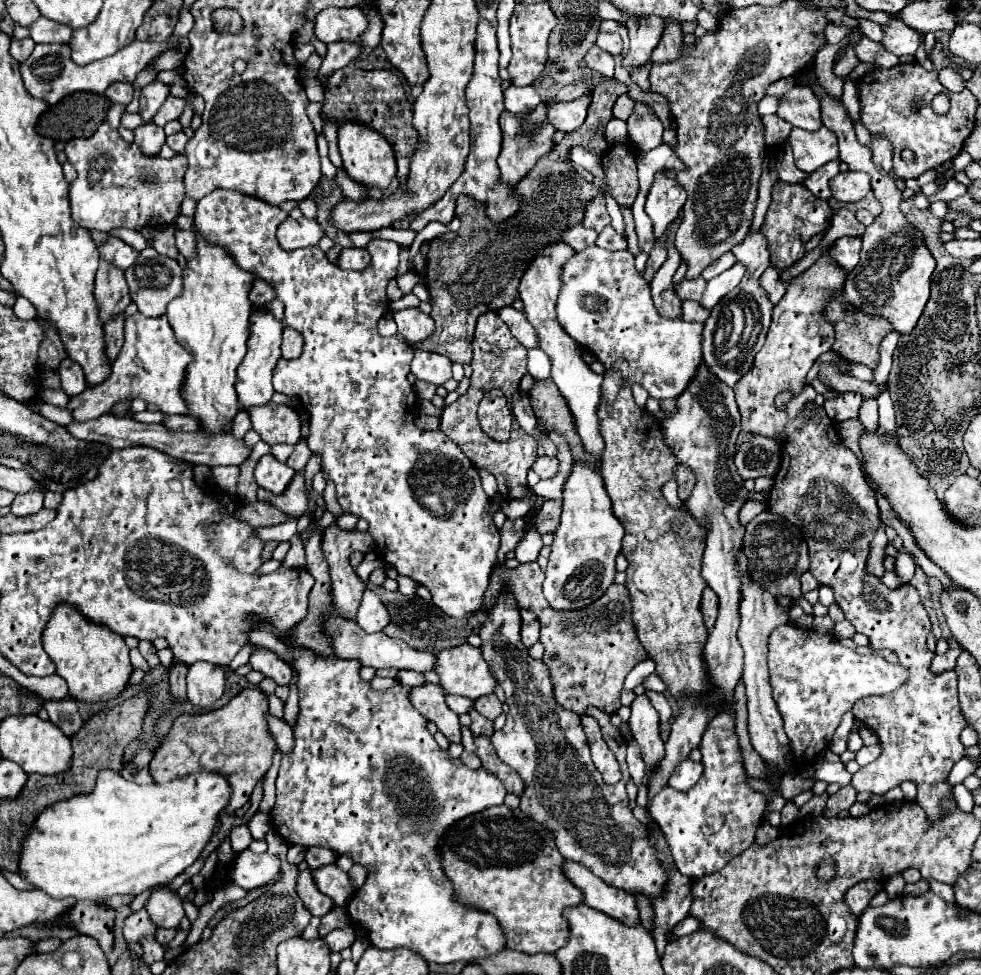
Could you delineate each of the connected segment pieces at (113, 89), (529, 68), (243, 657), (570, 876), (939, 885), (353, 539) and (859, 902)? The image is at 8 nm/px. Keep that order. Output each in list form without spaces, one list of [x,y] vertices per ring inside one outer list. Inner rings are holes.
[[[115,82],[111,84],[107,90],[105,90],[105,96],[111,100],[111,102],[117,102],[117,104],[129,104],[129,100],[133,100],[133,86],[131,84],[125,84],[125,82]]]
[[[539,2],[539,4],[531,4],[531,6],[523,6],[523,4],[515,6],[515,12],[511,16],[511,26],[509,26],[513,58],[507,66],[507,70],[511,76],[511,84],[529,86],[529,84],[533,84],[535,78],[541,76],[541,72],[545,68],[545,60],[547,60],[547,38],[553,30],[553,24],[557,24],[557,18],[553,16],[549,2]]]
[[[247,642],[239,652],[237,652],[237,656],[231,660],[231,668],[235,670],[237,666],[241,666],[241,664],[247,664],[249,662],[249,656],[251,656],[251,652],[253,652],[253,644],[251,642]]]
[[[563,860],[561,870],[565,872],[565,876],[571,884],[575,884],[583,890],[587,906],[617,918],[623,924],[637,924],[639,922],[633,894],[619,890],[619,888],[613,888],[611,884],[605,884],[599,876],[593,876],[593,872],[589,872],[589,868],[585,868],[583,864]]]
[[[929,880],[929,883],[931,891],[944,899],[948,904],[957,906],[953,894],[953,887],[951,885],[943,884],[942,882],[937,882],[935,880]]]
[[[331,524],[323,530],[323,540],[321,540],[321,550],[327,558],[329,564],[329,574],[331,574],[331,600],[333,600],[333,608],[339,612],[339,616],[353,620],[357,614],[357,608],[361,604],[361,596],[365,592],[365,584],[363,580],[355,574],[353,566],[349,564],[349,554],[353,550],[371,550],[373,548],[373,538],[367,532],[345,532],[341,530],[337,524]]]
[[[865,880],[861,884],[855,884],[853,888],[849,888],[849,892],[845,894],[845,902],[851,908],[851,912],[857,916],[863,912],[863,908],[869,906],[871,898],[881,890],[881,884],[875,880]]]

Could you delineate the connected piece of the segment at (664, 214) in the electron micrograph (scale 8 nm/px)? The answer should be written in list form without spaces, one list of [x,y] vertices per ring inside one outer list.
[[[661,172],[655,174],[653,186],[647,196],[645,212],[653,220],[653,234],[659,238],[663,236],[665,228],[677,218],[679,210],[683,208],[687,198],[687,192],[667,176],[661,176]]]

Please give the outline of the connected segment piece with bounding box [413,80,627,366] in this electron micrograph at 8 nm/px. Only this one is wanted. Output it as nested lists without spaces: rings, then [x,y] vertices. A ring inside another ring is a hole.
[[[617,80],[603,82],[593,90],[589,114],[583,126],[567,134],[565,140],[557,144],[549,156],[543,156],[535,164],[535,168],[515,186],[515,194],[519,196],[519,210],[509,220],[493,222],[485,214],[483,202],[465,194],[457,198],[455,212],[461,218],[457,238],[453,242],[433,240],[427,254],[427,264],[431,264],[431,270],[427,274],[427,288],[431,292],[431,316],[437,328],[423,344],[415,344],[413,348],[431,348],[431,352],[445,354],[453,362],[459,362],[463,366],[471,364],[471,340],[477,318],[489,312],[489,306],[493,308],[493,302],[501,302],[501,306],[511,306],[513,300],[519,298],[517,286],[521,280],[521,272],[525,272],[533,256],[537,256],[537,252],[547,248],[549,244],[561,242],[561,234],[567,228],[583,224],[585,208],[589,200],[599,194],[599,190],[595,184],[587,182],[575,172],[573,162],[569,160],[569,152],[573,146],[585,148],[595,156],[603,156],[607,152],[609,146],[603,132],[607,122],[613,118],[611,108],[615,100],[623,92],[627,92],[627,86]],[[435,288],[441,288],[439,294],[435,294]]]

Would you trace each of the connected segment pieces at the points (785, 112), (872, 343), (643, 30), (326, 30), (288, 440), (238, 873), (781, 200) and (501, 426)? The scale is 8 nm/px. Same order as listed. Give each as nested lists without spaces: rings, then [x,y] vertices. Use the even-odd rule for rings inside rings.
[[[795,84],[783,96],[777,98],[777,114],[785,118],[791,126],[817,130],[821,128],[821,114],[819,114],[819,100],[815,98],[809,86]]]
[[[855,312],[857,326],[849,326],[845,322],[839,322],[835,326],[835,344],[833,350],[853,362],[861,362],[869,368],[875,368],[877,364],[877,344],[881,342],[881,336],[889,334],[893,326],[879,316],[867,316],[861,312]]]
[[[657,16],[631,18],[627,22],[630,47],[621,56],[621,66],[631,74],[651,62],[651,52],[659,44],[663,34],[663,22]]]
[[[325,8],[315,18],[315,34],[321,42],[357,42],[367,28],[365,10],[353,8]]]
[[[265,404],[247,410],[253,422],[253,430],[267,444],[297,444],[301,436],[299,414],[285,404]]]
[[[243,850],[231,868],[231,878],[243,890],[255,890],[271,884],[279,872],[280,860],[275,855],[251,854],[251,850]]]
[[[781,180],[775,182],[771,190],[771,204],[765,222],[761,226],[761,232],[769,242],[771,262],[781,270],[801,260],[801,256],[805,254],[805,244],[809,242],[811,236],[825,230],[829,218],[831,218],[831,208],[827,200],[815,198],[803,184],[787,184]]]
[[[501,390],[487,392],[487,396],[479,404],[479,422],[481,430],[497,442],[509,440],[511,432],[511,422],[513,422],[513,412],[509,408],[509,402]]]

